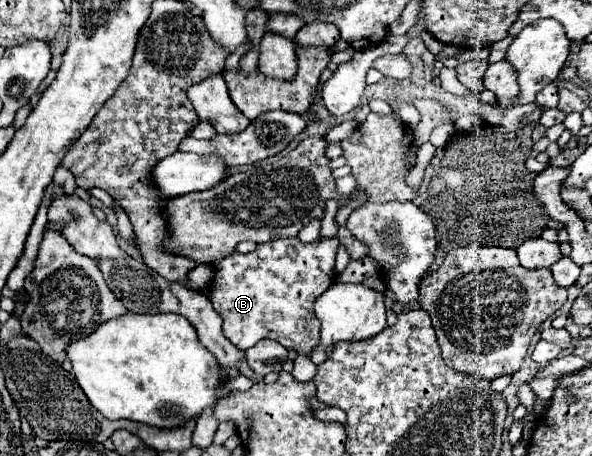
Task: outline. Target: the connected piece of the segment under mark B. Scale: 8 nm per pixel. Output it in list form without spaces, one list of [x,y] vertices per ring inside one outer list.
[[[276,238],[264,244],[258,244],[254,252],[230,256],[212,264],[214,278],[208,290],[208,298],[214,310],[222,316],[224,336],[238,346],[240,350],[248,350],[262,338],[272,338],[280,342],[284,348],[292,348],[300,354],[310,354],[312,348],[320,342],[320,320],[314,314],[316,298],[328,290],[336,280],[334,258],[338,250],[338,238],[318,238],[310,244],[302,244],[298,238]]]

